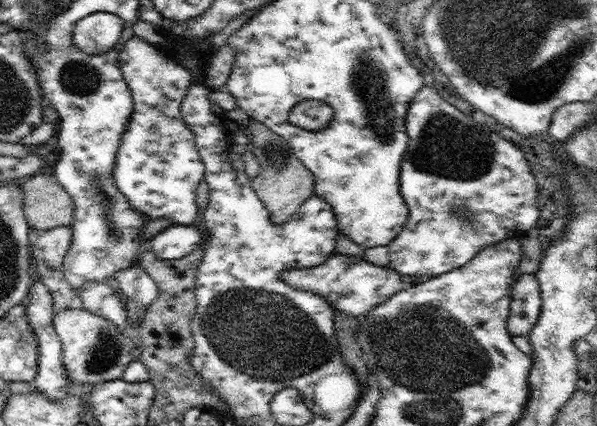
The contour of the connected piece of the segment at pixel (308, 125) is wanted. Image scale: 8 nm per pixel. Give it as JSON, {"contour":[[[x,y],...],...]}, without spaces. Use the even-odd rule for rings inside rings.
{"contour":[[[320,100],[301,101],[289,114],[290,123],[306,131],[323,131],[333,120],[332,110]]]}

